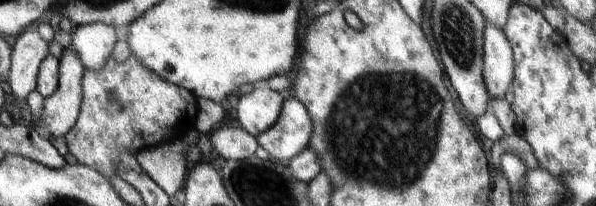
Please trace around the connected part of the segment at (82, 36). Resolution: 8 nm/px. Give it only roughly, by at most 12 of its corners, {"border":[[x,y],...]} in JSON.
{"border":[[76,26],[70,47],[84,71],[100,71],[120,29]]}

